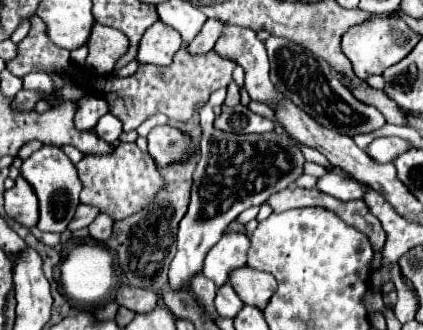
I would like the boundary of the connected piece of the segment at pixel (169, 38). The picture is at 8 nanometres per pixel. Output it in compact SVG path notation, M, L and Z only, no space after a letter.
M156 21L144 31L144 37L140 41L140 49L136 59L140 65L152 63L152 65L168 65L172 63L174 53L180 49L182 37L172 27Z

